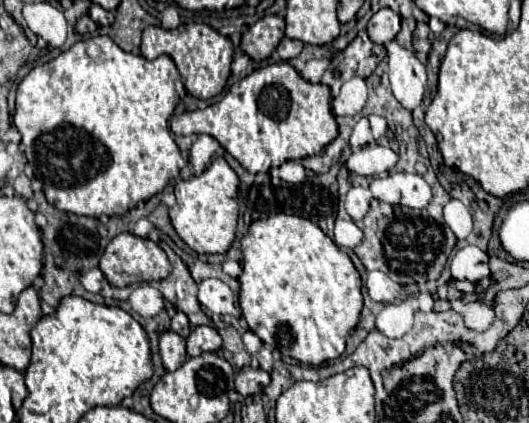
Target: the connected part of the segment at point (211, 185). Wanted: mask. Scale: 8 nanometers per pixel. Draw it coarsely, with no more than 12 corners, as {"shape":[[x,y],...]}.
{"shape":[[216,158],[174,186],[170,220],[198,254],[226,254],[238,176]]}

